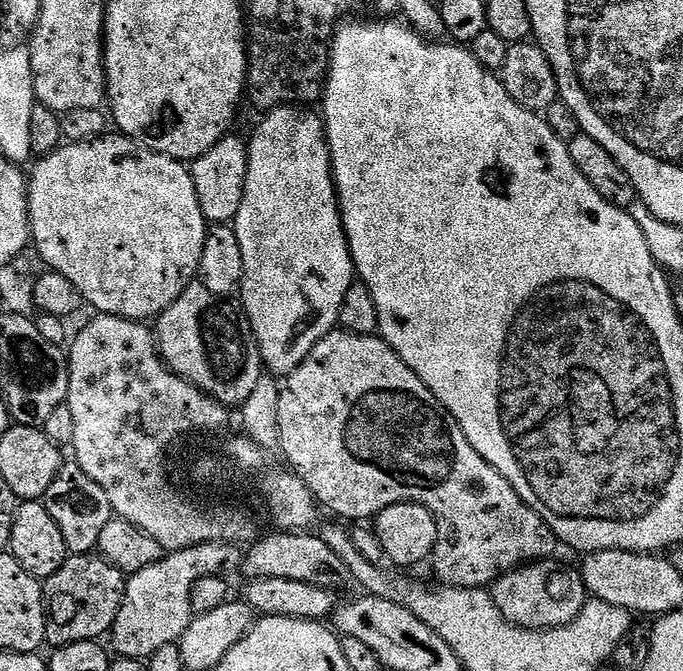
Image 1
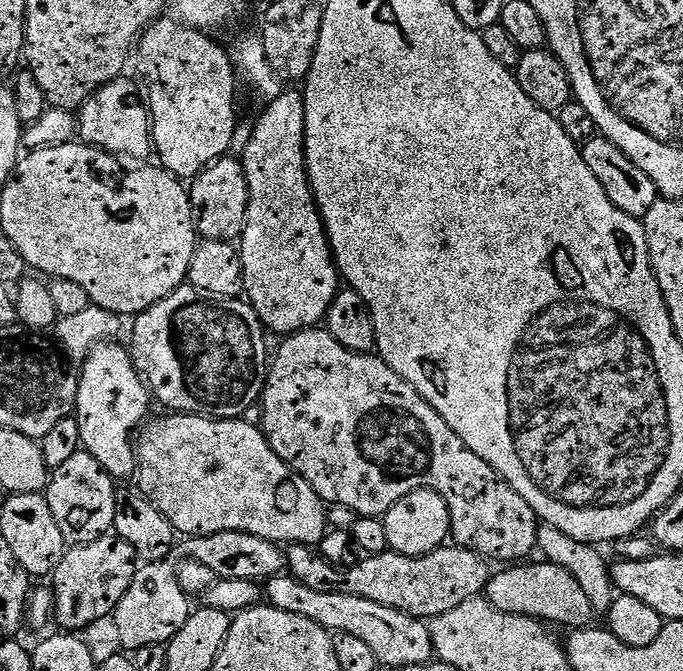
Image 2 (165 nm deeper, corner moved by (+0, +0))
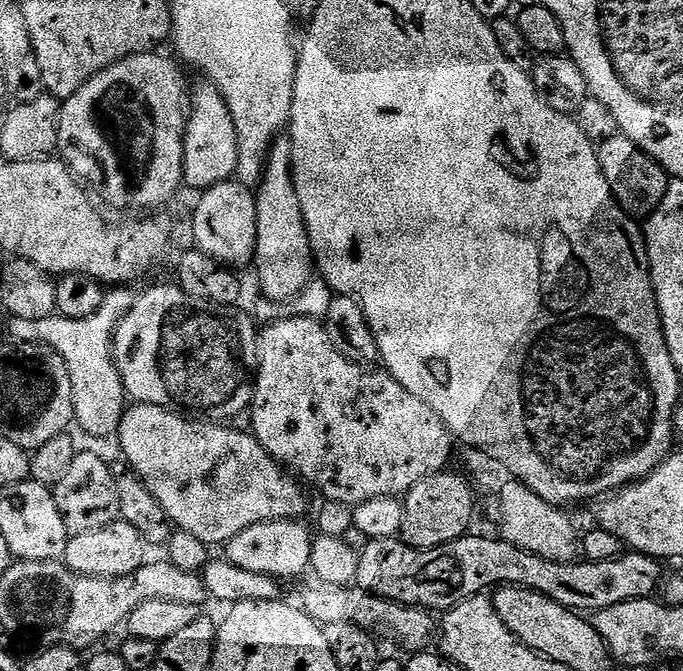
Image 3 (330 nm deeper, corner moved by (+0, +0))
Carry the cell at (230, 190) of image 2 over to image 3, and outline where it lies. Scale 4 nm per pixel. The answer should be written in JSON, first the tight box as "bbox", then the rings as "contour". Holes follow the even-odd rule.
{"bbox":[192,178,258,270],"contour":[[[233,178],[203,189],[199,196],[196,214],[192,218],[195,247],[233,270],[241,270],[240,268],[246,267],[247,264],[249,267],[255,261],[258,242],[258,210],[255,191]]]}

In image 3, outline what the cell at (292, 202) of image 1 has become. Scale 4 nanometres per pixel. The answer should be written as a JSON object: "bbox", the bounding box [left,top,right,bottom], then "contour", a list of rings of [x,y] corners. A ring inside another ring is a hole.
{"bbox":[254,138,314,302],"contour":[[[277,138],[268,151],[264,179],[255,189],[258,210],[258,242],[254,269],[260,275],[260,288],[275,302],[288,302],[300,295],[314,279],[314,257],[308,231],[302,218],[302,206],[292,181],[292,142]]]}

